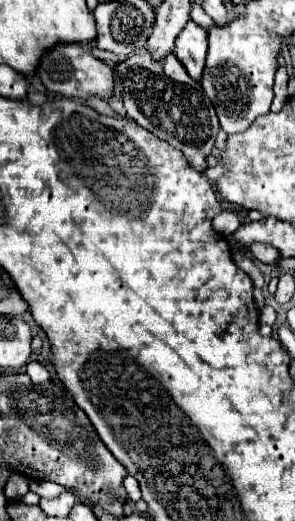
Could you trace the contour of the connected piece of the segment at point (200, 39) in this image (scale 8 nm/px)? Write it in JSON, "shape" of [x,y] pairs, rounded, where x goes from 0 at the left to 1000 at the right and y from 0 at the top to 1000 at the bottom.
{"shape":[[[637,42],[617,61],[603,65],[590,81],[583,104],[624,123],[637,142],[658,154],[678,154],[685,134],[692,134],[692,115],[698,115],[698,96],[705,96],[705,77],[698,77],[698,58],[678,54],[664,42]]]}

